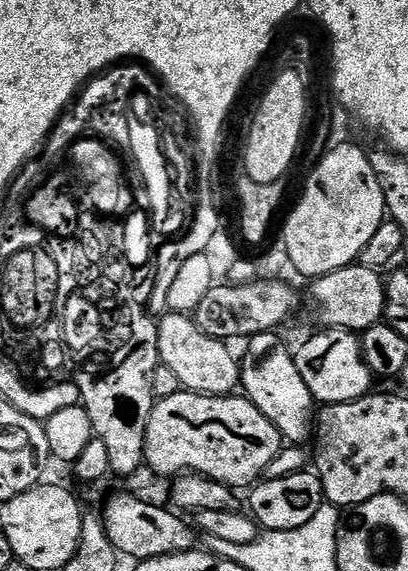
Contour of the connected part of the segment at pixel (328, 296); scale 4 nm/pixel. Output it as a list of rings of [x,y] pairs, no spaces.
[[[353,265],[343,267],[334,273],[321,275],[311,284],[312,303],[316,306],[319,326],[324,329],[339,329],[353,333],[369,331],[373,325],[384,319],[384,296],[386,283],[381,272],[374,267]]]

